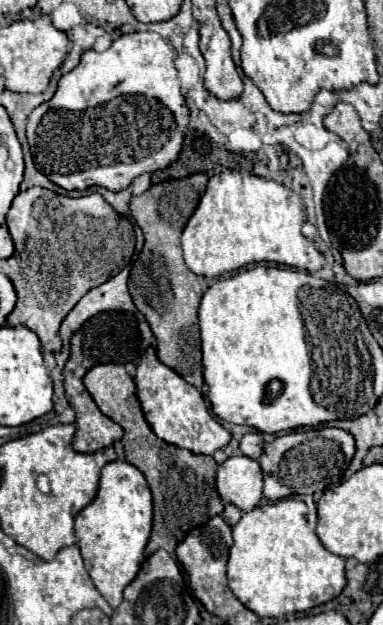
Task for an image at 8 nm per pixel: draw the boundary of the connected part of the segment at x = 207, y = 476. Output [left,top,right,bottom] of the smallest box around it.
[84,363,224,557]

